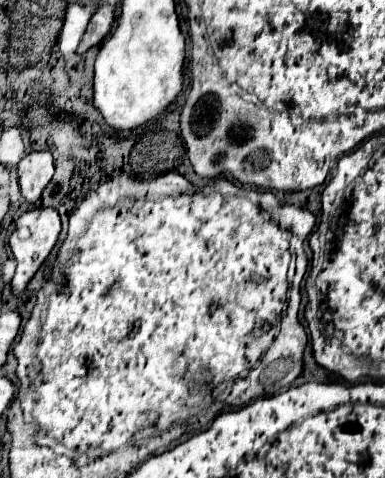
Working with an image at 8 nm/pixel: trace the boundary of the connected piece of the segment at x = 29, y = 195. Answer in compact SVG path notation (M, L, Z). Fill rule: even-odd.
M32 151L18 163L20 189L22 197L30 203L38 203L42 199L42 191L50 183L54 175L54 161L50 151Z

